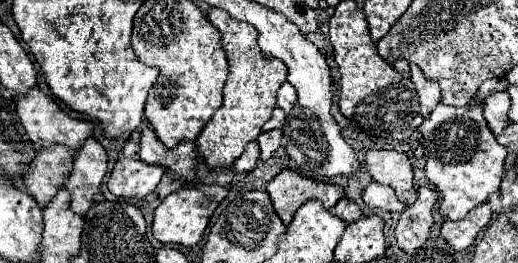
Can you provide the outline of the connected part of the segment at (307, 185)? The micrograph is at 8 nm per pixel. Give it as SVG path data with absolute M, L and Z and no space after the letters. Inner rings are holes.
M283 169L271 179L271 183L267 183L267 193L281 221L289 225L295 211L309 199L319 199L325 209L335 207L335 203L343 197L343 187L333 183L317 183L295 169Z

